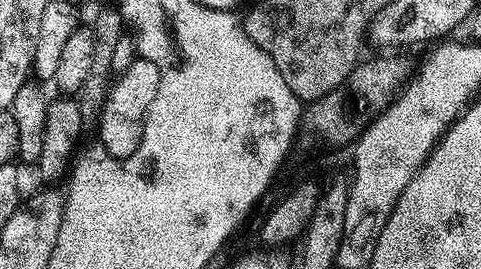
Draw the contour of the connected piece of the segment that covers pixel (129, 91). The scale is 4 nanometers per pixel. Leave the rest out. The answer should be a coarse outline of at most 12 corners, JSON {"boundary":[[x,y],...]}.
{"boundary":[[156,63],[119,72],[97,114],[106,155],[140,147],[160,87]]}

